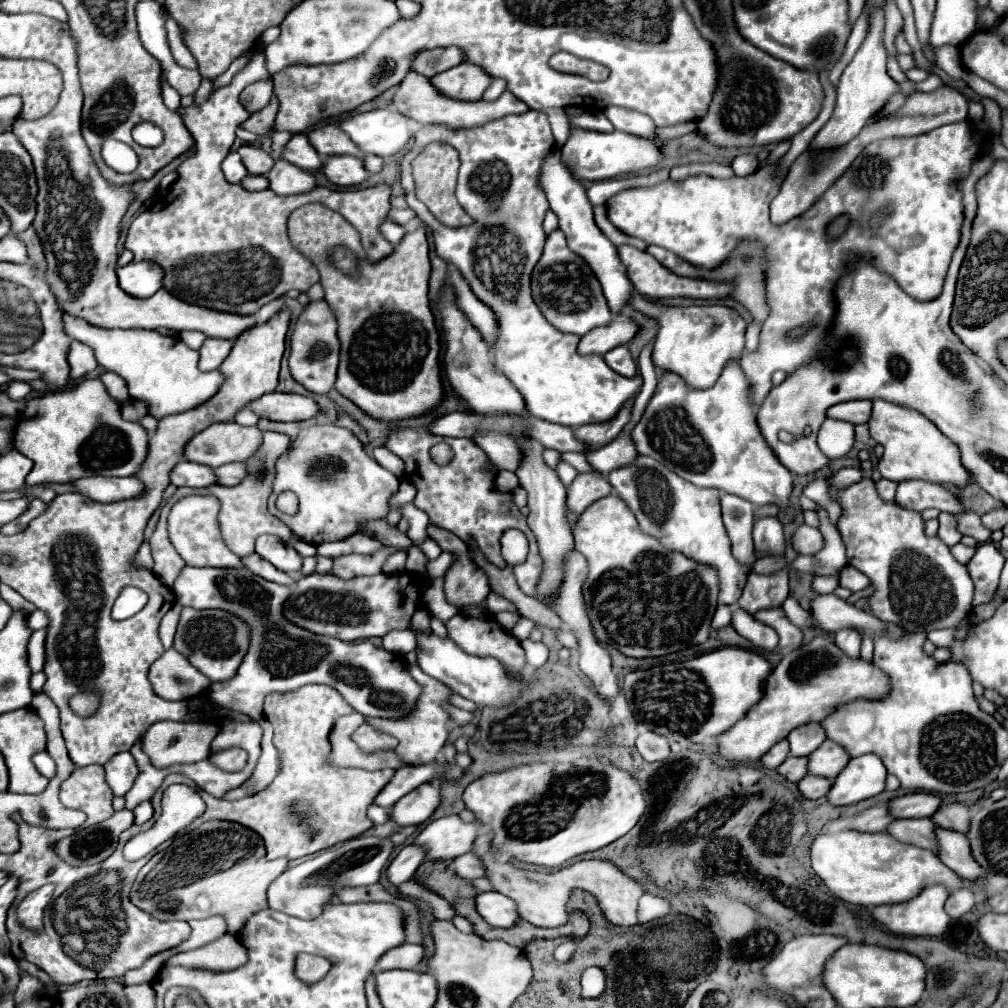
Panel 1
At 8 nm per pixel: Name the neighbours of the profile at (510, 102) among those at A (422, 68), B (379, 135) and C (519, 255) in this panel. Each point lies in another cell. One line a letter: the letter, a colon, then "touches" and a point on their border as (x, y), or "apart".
A: touches (420, 73)
B: touches (401, 113)
C: touches (474, 125)

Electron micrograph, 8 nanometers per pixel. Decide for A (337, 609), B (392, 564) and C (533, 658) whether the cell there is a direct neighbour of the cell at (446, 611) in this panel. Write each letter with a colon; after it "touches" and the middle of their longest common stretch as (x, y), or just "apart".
A: touches (421, 594)
B: apart
C: apart

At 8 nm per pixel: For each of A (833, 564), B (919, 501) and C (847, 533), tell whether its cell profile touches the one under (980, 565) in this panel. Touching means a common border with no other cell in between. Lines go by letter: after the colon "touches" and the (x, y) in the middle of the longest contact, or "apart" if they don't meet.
A: apart
B: apart
C: touches (973, 584)

